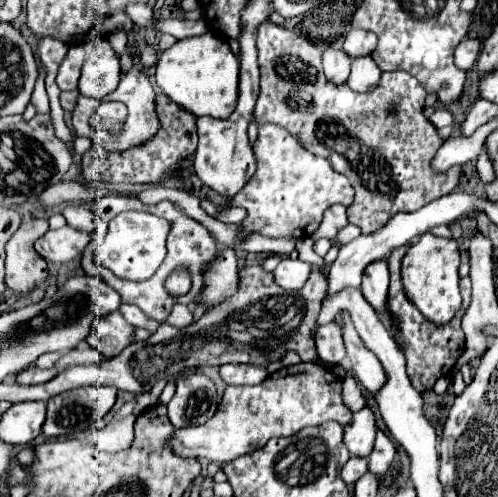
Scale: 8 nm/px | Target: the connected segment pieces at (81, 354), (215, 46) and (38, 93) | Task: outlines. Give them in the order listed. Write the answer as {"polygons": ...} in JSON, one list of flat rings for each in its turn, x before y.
{"polygons":[[[86,343,86,347,74,349,74,351,68,351,66,355,62,355,60,361,56,363,56,369,62,371,62,369,74,365,74,363,100,363,100,361,106,361,106,359,110,359,110,357,104,357,102,353,96,353,96,351]],[[204,33,200,37,182,39,170,49,166,49,156,65,158,87,180,107,194,113,196,117,210,115,224,119,236,109,238,101,238,77,240,61,228,47,228,41,214,33]],[[40,65,40,75,38,75,38,81,36,81,36,87,32,93,32,101,30,101,36,107,36,113,50,113,48,95,44,89,44,79,46,79,46,69,44,69,44,65]]]}

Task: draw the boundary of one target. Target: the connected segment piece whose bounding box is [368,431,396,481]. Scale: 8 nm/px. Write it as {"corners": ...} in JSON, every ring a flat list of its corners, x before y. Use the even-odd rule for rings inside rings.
{"corners":[[378,431,376,435,376,445,374,445,374,451,370,453,370,471,374,471,380,481,384,479,392,459,394,459,394,453,396,453,396,447,392,443,392,439,384,433,384,431]]}

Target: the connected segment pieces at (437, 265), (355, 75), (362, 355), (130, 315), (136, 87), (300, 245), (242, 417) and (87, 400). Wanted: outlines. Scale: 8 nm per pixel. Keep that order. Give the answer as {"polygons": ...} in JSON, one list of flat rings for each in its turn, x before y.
{"polygons":[[[426,233,414,243,404,259,402,259,402,287,406,297,420,309,420,313,436,323,448,323,462,305,462,297,458,291,458,265,460,253,454,239,440,239,432,233]],[[360,57,352,61,352,73,348,77,348,87,360,93,372,91,376,87,376,83,380,81,382,71,378,69,378,65,372,61,372,57]],[[340,313,338,321,344,329,344,343,346,343,346,351,348,351,354,375,358,377,360,385,366,391,376,395,380,387,384,387,384,381,388,379,384,373,384,367,380,365,380,359,370,349,366,349,366,345,360,341,348,313]],[[122,303,120,305,120,313,124,315,124,319,130,323,130,325,134,325,134,327,144,327,144,329,148,329,148,331,156,331,158,329,158,325,160,323,156,323,156,321,152,321,150,317,146,317,140,309,136,309,136,305,126,305,126,303]],[[138,61,132,63,130,71,122,71,120,77,120,85,118,89,112,93,112,101,122,101,128,107,128,119,126,119,126,127,124,127,124,135,116,141,112,141,110,147,102,145,102,141,94,141,92,149,104,149,104,151,126,151,132,149,136,145,142,145,144,141,152,139,158,131,160,131,160,119,156,113,156,93,148,81,148,77,142,71,142,65]],[[310,237,296,239,296,251,298,251,298,257,300,257,302,261,312,263,312,265,324,265,324,259,322,259,322,257,318,257,318,255,314,253,312,243,314,243,314,241,312,241]],[[298,363,268,375,260,385,226,387,220,409,212,421,176,431,170,439,170,447,180,457,226,463,264,447,272,437,290,437,302,431,306,425,322,425,324,421,348,425,350,419,352,411,342,399,342,377,322,363]],[[80,387,80,389,70,389,64,391,56,397,52,397,48,401,48,413,46,413,46,421,42,425,42,433,44,437,62,437,62,435,74,435,80,431,86,431,90,427,90,423,100,421,116,403,116,387]]]}

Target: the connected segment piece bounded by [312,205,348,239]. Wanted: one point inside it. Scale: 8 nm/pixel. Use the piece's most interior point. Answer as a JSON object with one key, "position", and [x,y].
{"position":[334,219]}

